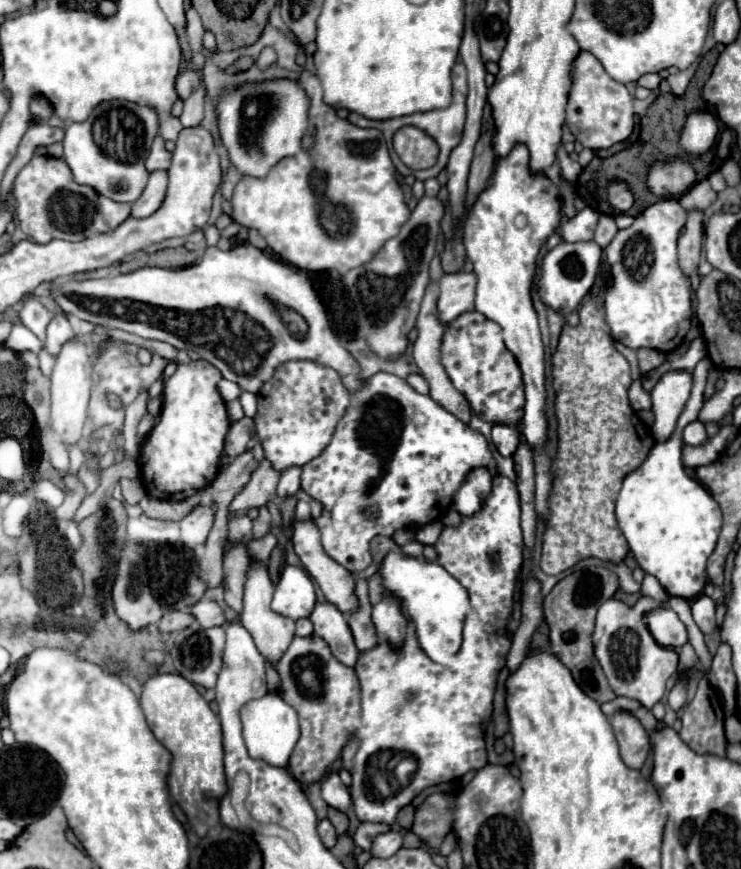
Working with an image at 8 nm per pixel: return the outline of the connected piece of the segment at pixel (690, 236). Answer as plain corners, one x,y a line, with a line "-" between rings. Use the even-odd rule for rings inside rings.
691,212
687,216
683,234
679,236
679,266
687,278
691,278
697,272
701,238
703,238
703,212

